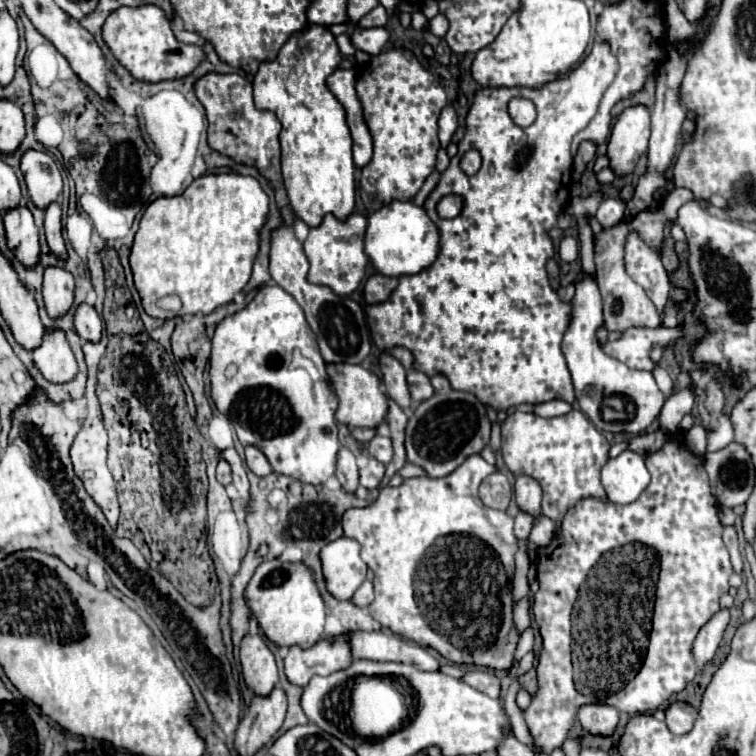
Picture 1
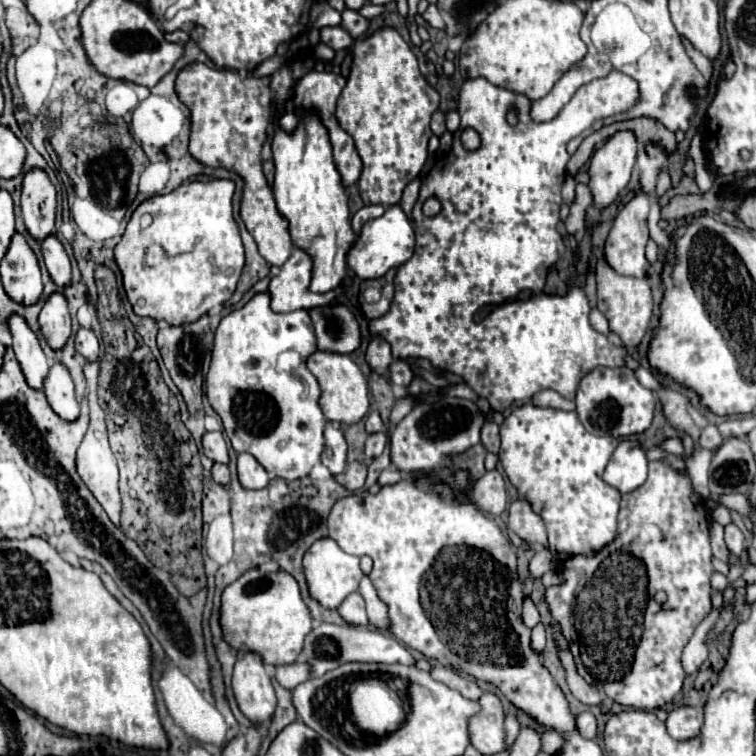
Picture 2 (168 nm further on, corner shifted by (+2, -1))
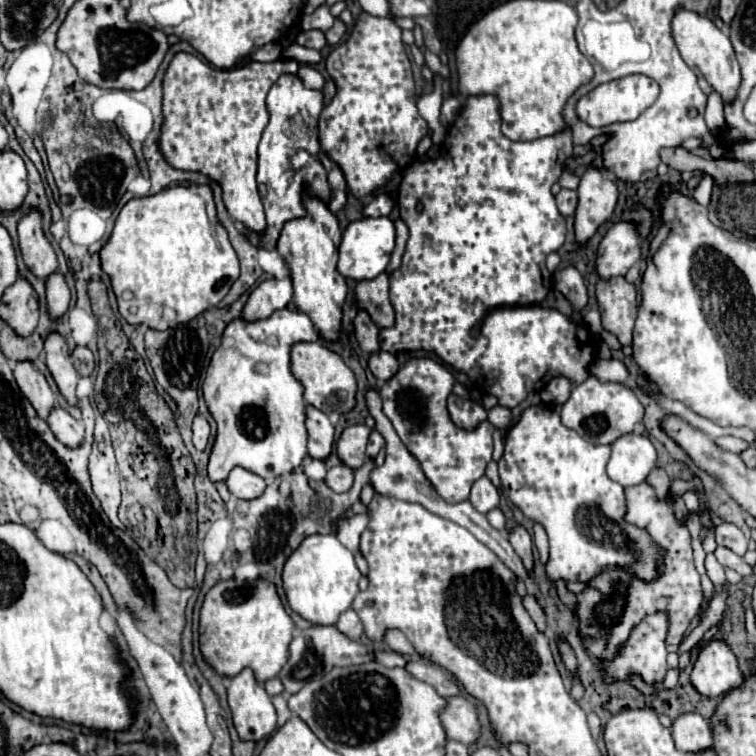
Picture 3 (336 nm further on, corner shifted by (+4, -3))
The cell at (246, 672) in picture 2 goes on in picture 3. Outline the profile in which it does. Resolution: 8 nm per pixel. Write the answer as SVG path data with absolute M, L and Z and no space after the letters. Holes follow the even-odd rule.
M243 669L237 677L229 681L227 697L229 697L231 715L233 715L233 725L241 741L259 741L275 731L275 721L277 721L275 707L271 703L271 697L265 693L263 685L255 681L255 675L251 669Z

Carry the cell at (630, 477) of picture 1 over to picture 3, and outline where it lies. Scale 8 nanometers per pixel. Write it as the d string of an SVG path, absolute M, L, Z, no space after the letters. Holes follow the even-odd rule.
M621 435L611 447L607 475L623 487L643 483L647 473L655 467L655 447L645 435Z

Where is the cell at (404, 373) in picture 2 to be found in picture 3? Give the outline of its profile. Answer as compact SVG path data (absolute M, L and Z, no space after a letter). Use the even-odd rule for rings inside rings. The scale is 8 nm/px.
M375 351L375 353L371 353L367 365L369 365L371 373L375 375L375 379L379 379L379 383L385 383L399 369L397 357L391 355L391 353L387 353L387 351Z

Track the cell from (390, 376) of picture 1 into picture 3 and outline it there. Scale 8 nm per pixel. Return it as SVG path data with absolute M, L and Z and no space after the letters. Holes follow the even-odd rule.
M365 309L357 311L353 319L353 327L355 327L355 337L357 337L359 347L365 353L375 353L379 349L379 327L371 321Z

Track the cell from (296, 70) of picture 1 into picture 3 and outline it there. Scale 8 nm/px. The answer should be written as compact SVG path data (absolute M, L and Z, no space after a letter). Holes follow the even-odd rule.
M305 197L307 217L287 221L277 241L277 251L285 259L293 281L293 305L299 313L309 315L315 331L329 343L335 343L341 333L343 303L347 297L345 277L337 273L337 249L341 243L341 229L337 217L329 207L315 199Z

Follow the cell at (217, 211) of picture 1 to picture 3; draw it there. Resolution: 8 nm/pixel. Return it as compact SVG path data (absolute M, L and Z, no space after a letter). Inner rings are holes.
M177 185L155 195L131 199L119 211L113 233L99 251L99 259L101 269L111 279L123 319L129 325L147 325L157 331L187 323L209 307L215 307L239 277L239 259L229 243L227 231L215 217L213 193L207 185Z

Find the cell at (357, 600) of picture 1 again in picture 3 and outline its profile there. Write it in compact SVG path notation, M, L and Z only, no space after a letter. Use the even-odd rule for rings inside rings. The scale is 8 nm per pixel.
M347 609L345 613L341 613L341 617L339 617L339 621L337 621L337 625L335 625L345 637L349 637L349 639L361 639L361 635L363 635L363 625L361 625L361 621L359 621L359 617L357 617L357 613L353 611L353 609Z

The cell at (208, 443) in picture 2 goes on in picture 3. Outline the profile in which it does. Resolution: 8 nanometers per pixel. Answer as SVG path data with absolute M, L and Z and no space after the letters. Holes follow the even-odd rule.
M195 415L195 419L193 419L193 443L199 451L205 449L207 441L209 441L209 433L211 433L209 423L201 415Z

